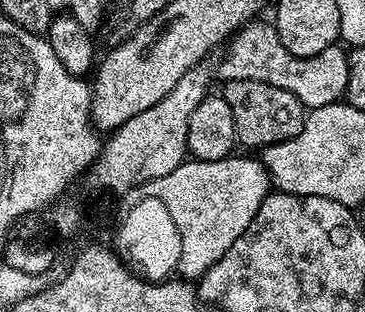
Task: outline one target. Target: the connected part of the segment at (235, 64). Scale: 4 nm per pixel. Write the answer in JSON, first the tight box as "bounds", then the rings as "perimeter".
{"bounds":[219,18,349,110],"perimeter":[[[263,18],[244,24],[226,45],[227,57],[219,64],[220,81],[252,80],[253,82],[269,82],[269,86],[281,86],[281,90],[289,90],[293,98],[297,98],[310,110],[338,104],[344,99],[349,82],[348,53],[336,46],[321,50],[321,54],[312,56],[294,56],[281,46],[274,23],[263,21]]]}

